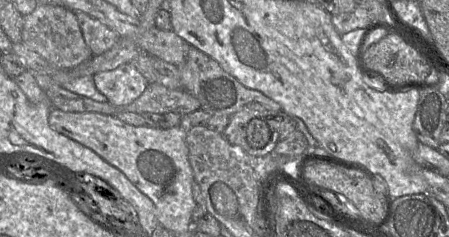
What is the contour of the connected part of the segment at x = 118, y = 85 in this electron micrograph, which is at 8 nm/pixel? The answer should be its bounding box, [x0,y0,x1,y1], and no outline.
[93,63,148,106]

